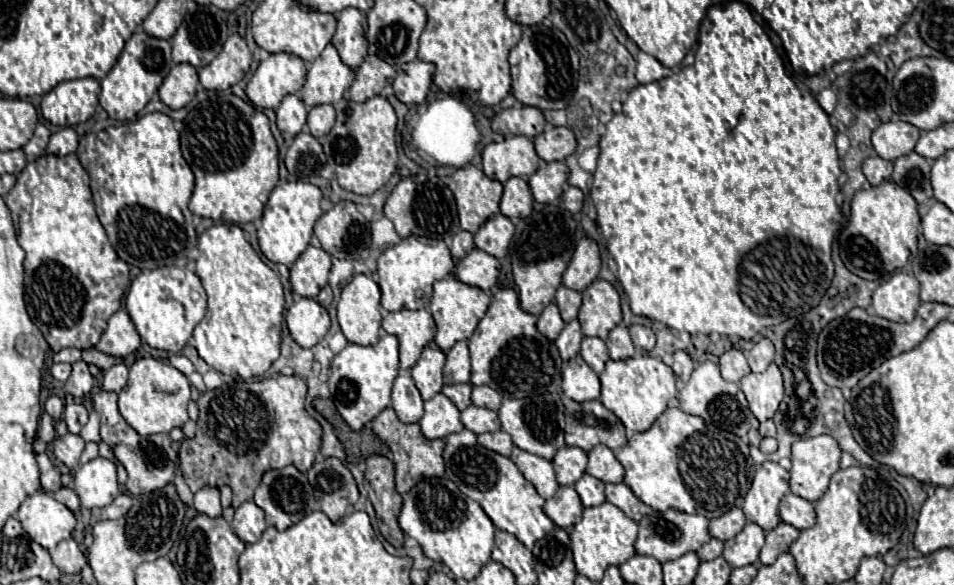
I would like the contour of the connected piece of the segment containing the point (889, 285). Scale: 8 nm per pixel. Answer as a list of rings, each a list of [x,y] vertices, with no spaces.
[[[893,273],[873,291],[875,313],[889,321],[911,321],[917,313],[919,303],[919,283],[909,273]]]

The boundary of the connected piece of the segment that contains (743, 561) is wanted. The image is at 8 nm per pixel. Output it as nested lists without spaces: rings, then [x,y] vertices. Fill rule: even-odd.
[[[747,523],[737,537],[725,541],[723,557],[731,567],[757,563],[763,543],[765,543],[765,531],[755,523]]]

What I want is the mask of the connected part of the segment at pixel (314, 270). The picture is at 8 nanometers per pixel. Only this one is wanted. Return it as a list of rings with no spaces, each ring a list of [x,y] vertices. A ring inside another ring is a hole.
[[[309,245],[305,253],[291,265],[291,285],[301,297],[317,297],[327,285],[331,257],[321,247]]]

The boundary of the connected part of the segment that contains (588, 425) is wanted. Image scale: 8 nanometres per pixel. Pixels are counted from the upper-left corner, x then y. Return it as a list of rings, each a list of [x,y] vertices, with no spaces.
[[[601,401],[565,403],[565,423],[565,443],[569,447],[591,451],[601,443],[609,449],[627,443],[623,423]]]

